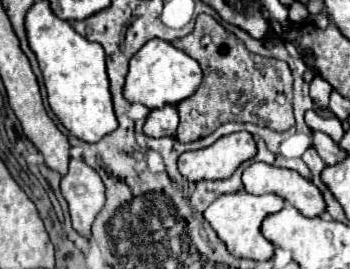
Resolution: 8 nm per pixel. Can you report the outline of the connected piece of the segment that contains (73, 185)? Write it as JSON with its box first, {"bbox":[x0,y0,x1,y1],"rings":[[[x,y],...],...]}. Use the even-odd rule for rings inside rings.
{"bbox":[61,159,105,237],"rings":[[[71,159],[67,175],[61,179],[61,193],[69,203],[75,231],[87,237],[95,215],[105,205],[105,185],[101,177],[83,159]]]}

